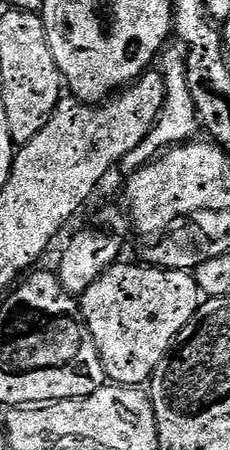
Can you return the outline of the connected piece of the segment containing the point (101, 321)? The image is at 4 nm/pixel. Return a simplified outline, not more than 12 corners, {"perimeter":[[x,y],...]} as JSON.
{"perimeter":[[117,263],[79,298],[114,385],[140,387],[200,309],[187,269]]}

